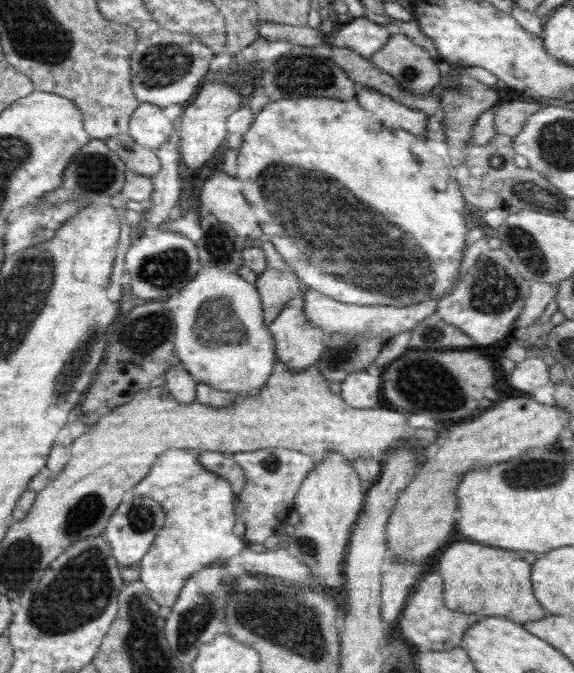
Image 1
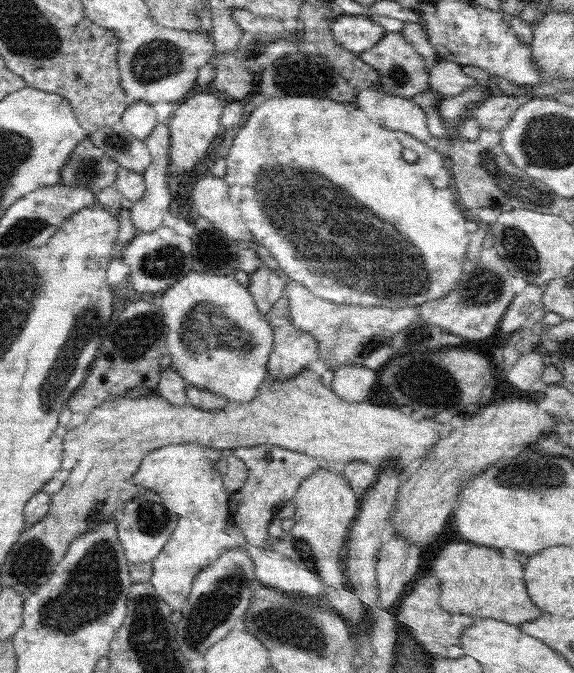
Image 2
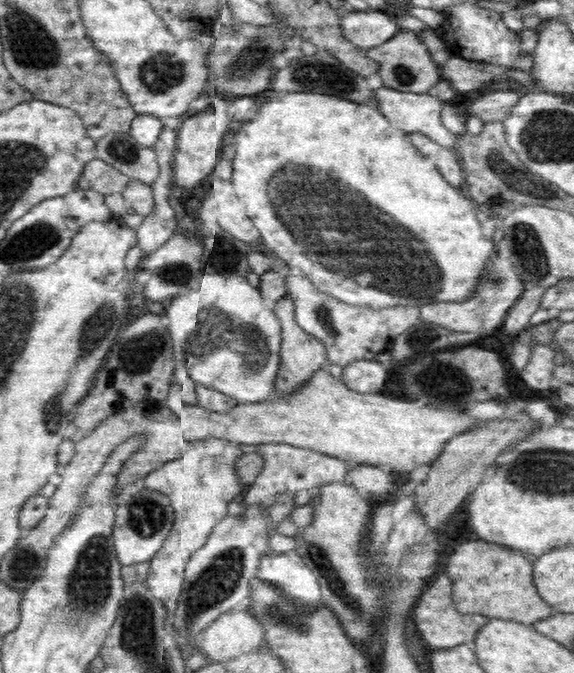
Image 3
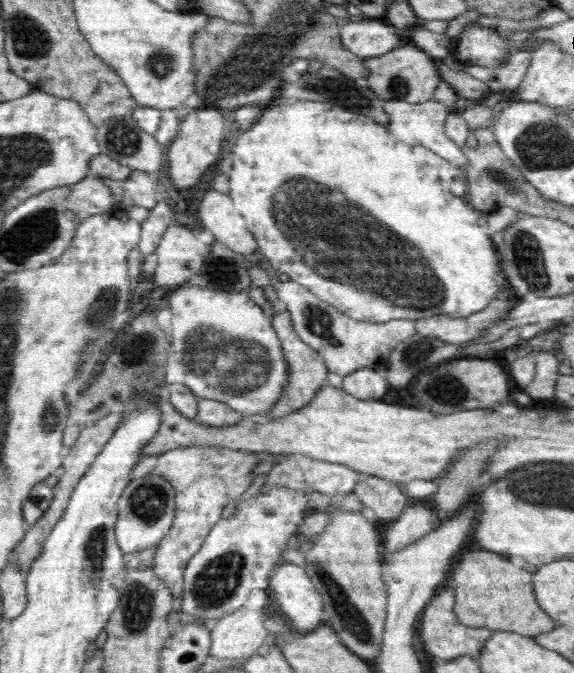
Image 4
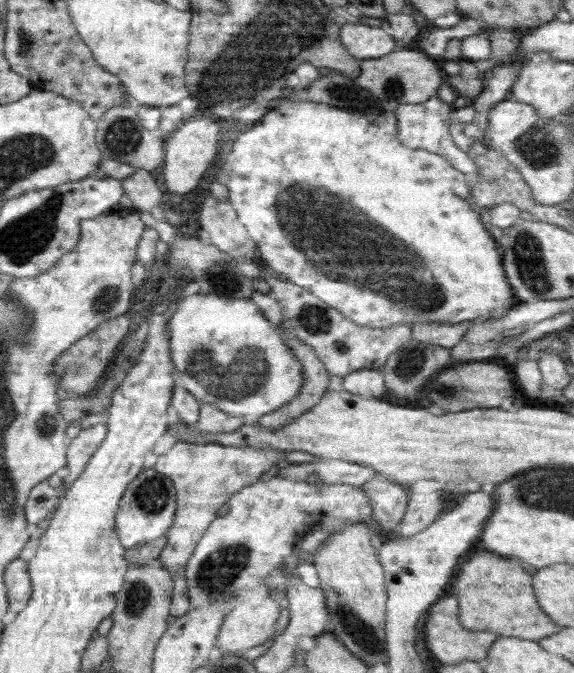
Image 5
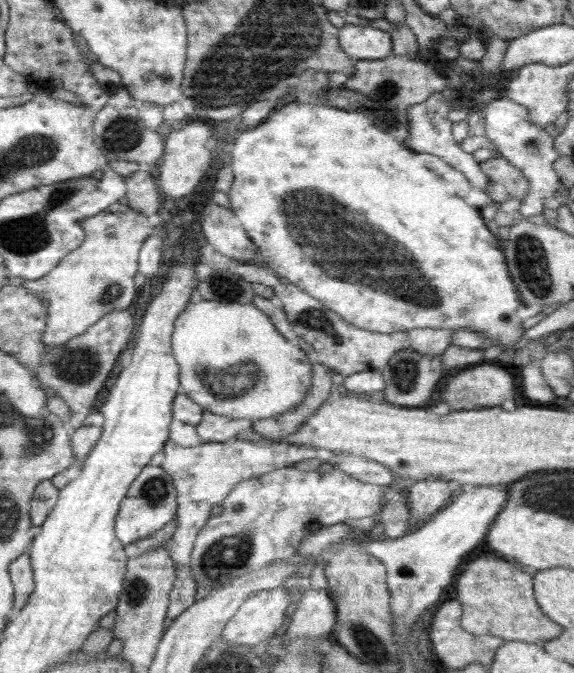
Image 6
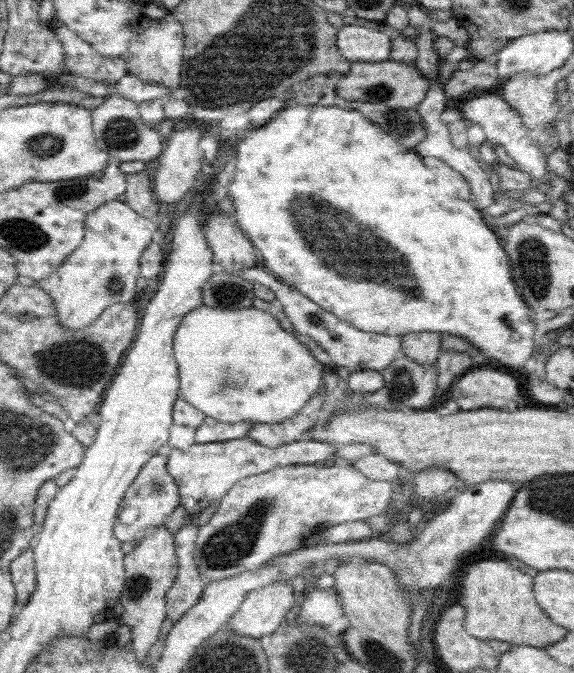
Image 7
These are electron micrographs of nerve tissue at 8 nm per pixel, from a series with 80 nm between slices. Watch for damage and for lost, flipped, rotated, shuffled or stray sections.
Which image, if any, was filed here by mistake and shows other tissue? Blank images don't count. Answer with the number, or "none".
none

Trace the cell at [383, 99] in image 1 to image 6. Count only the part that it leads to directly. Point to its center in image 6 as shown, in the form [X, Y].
[431, 131]

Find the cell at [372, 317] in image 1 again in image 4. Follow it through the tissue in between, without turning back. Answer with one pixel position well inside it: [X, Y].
[347, 345]

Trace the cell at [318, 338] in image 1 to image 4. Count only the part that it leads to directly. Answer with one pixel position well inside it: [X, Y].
[309, 373]

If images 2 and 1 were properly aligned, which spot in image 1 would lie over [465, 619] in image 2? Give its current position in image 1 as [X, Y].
[473, 623]

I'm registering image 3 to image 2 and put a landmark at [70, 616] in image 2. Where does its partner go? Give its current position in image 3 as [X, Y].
[61, 620]

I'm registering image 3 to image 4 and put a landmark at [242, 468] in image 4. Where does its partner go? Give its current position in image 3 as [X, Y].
[243, 460]

